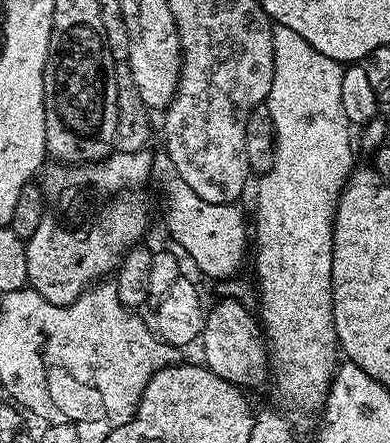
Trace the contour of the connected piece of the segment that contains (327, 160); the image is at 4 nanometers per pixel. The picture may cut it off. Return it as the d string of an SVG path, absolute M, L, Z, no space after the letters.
M274 26L273 29L273 56L275 57L275 73L271 81L271 93L267 106L271 113L273 128L277 131L277 152L275 165L266 175L260 176L259 197L255 208L257 214L257 235L255 231L255 247L257 243L257 279L259 284L259 322L264 332L268 354L271 356L271 375L277 378L277 391L293 407L306 407L313 411L324 408L325 396L329 393L329 386L333 383L333 374L339 366L339 344L335 333L335 317L333 316L333 286L331 285L331 261L333 260L333 215L337 212L337 199L341 190L345 188L351 172L354 170L353 147L349 144L349 130L351 124L347 113L343 113L343 101L340 98L343 86L343 73L345 67L336 63L331 57L323 57L315 45L307 45L295 29Z

